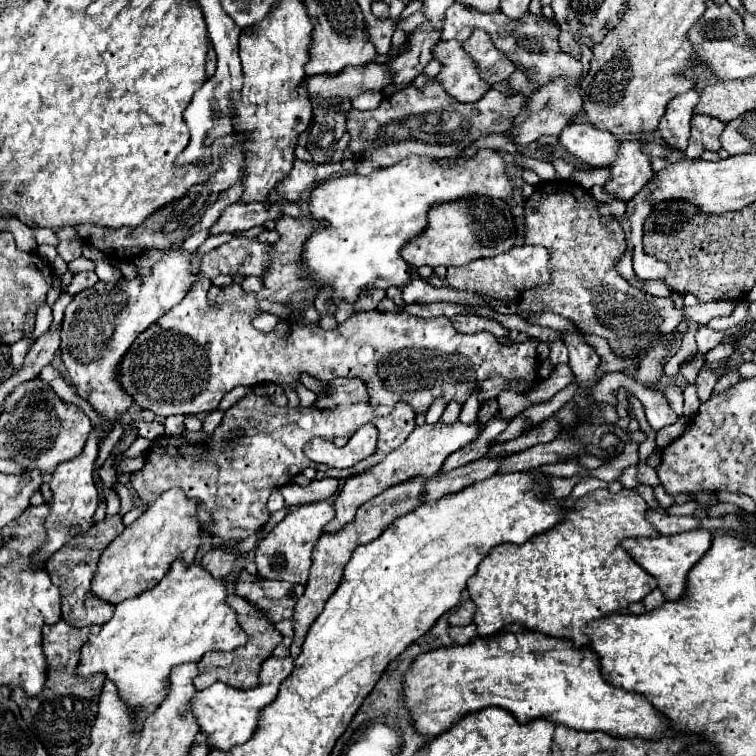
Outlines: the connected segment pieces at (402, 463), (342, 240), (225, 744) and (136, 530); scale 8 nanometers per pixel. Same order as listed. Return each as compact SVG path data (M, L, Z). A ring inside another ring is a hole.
M438 421L438 423L434 423L434 425L424 423L424 425L414 427L414 431L410 433L410 437L406 437L406 441L404 441L398 449L394 449L384 461L380 461L380 463L374 465L372 469L366 469L366 471L360 473L360 475L350 477L350 479L344 483L340 495L338 495L336 501L334 501L336 517L324 527L324 531L330 533L330 531L342 529L346 523L350 523L350 521L354 519L356 509L358 509L362 503L366 503L366 501L370 501L372 497L380 495L384 489L388 489L388 487L392 487L392 485L396 485L396 483L400 483L400 481L406 481L406 479L410 479L410 477L414 477L414 475L426 475L426 477L436 475L436 473L440 471L444 459L446 459L450 453L454 453L454 451L462 449L464 445L468 445L470 441L474 441L474 439L478 437L478 433L480 433L478 421L468 423L468 425L462 423L462 421L456 421L456 423L450 423L450 425Z
M478 149L476 155L468 157L462 165L456 165L454 159L456 157L448 157L450 163L442 163L440 159L410 155L398 161L396 165L378 169L366 177L352 173L352 175L328 179L312 191L310 195L312 217L318 217L320 223L328 223L330 227L316 231L314 237L306 241L302 253L304 269L308 269L308 273L318 281L318 287L330 285L334 289L332 303L338 301L354 303L362 291L372 287L380 287L380 289L388 289L392 285L404 287L410 281L412 271L410 265L402 259L400 251L406 243L410 243L410 239L416 239L426 231L428 211L434 205L452 203L470 195L486 195L492 199L512 197L512 185L506 173L506 161L500 157L498 149Z
M268 657L262 663L260 685L256 689L240 691L240 689L234 689L234 687L218 681L218 683L198 691L194 701L192 701L192 707L194 707L192 713L198 719L200 731L208 733L210 745L224 751L224 749L230 749L234 745L242 745L244 741L248 741L254 735L254 731L258 729L260 711L276 699L280 685L292 675L292 671L294 671L294 659L292 657Z
M172 487L168 491L164 491L150 507L144 509L144 513L132 523L128 525L102 553L100 557L100 563L98 563L98 571L94 575L94 583L92 583L92 591L110 601L110 603L120 603L128 597L136 597L140 595L142 591L154 587L170 569L172 561L176 559L184 559L184 561L194 561L194 555L198 551L198 545L200 545L200 523L198 523L198 517L196 517L196 505L198 501L194 499L188 499L178 487Z

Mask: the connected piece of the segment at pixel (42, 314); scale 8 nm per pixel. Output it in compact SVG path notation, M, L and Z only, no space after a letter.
M44 303L38 307L38 313L36 313L36 325L34 325L34 339L40 337L44 331L48 331L52 323L52 311L50 311L50 305Z

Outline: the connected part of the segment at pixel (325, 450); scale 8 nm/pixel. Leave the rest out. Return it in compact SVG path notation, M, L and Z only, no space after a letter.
M368 423L362 425L344 447L336 447L332 441L316 437L304 447L304 453L314 463L324 463L336 469L348 469L370 457L376 449L376 441L378 441L378 429L374 429L374 425Z

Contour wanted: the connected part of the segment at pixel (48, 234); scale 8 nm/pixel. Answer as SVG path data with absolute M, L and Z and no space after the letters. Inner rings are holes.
M34 225L34 227L32 227L32 233L34 233L34 239L36 239L38 245L42 245L44 241L56 241L56 243L52 243L52 245L58 245L58 239L56 239L56 235L54 235L52 229L46 229L46 227L38 227L38 225Z

